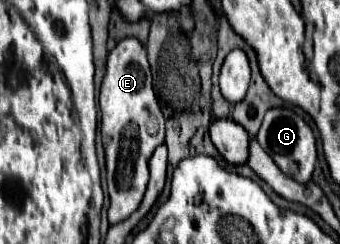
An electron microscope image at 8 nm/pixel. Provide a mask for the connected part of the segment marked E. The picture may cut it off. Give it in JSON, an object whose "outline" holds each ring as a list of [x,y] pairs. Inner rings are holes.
{"outline":[[[123,38],[107,58],[107,74],[99,94],[101,134],[107,156],[107,192],[111,196],[109,222],[127,220],[141,204],[149,182],[149,158],[165,142],[165,118],[153,90],[147,48],[137,38]]]}

